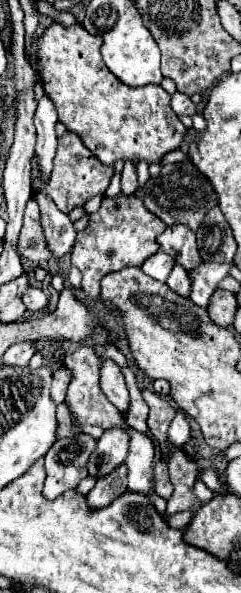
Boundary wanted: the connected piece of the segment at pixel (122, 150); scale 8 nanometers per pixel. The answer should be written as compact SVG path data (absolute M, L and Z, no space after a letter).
M53 22L35 42L37 72L43 82L45 94L49 96L49 100L53 100L53 106L59 114L59 122L63 122L69 132L75 132L103 164L113 164L115 160L159 162L167 152L179 148L187 132L187 128L181 124L181 120L177 118L177 114L169 104L171 96L157 84L139 88L125 86L109 72L109 68L105 68L99 48L101 48L101 38L85 32L81 24L63 26L59 22Z

